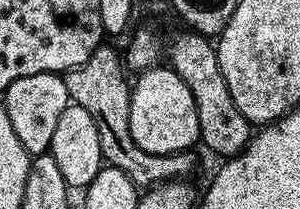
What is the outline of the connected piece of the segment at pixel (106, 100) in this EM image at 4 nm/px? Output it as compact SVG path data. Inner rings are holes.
M100 46L89 54L81 66L70 68L63 76L70 103L85 106L89 114L93 114L93 122L97 122L97 134L101 138L101 154L110 167L129 174L136 188L146 190L156 184L164 184L170 180L190 177L195 168L195 152L176 152L174 156L158 156L149 154L133 142L133 134L129 130L129 106L131 105L132 85L127 84L128 73L125 71L125 60L108 46Z

